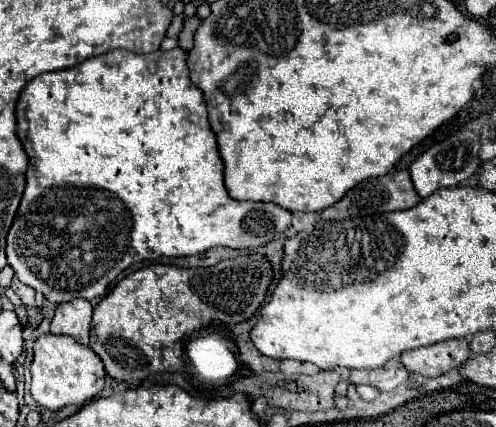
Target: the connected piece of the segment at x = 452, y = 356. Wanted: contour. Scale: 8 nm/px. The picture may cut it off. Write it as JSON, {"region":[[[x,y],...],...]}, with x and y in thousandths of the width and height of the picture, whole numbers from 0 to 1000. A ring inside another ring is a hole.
{"region":[[[905,794],[808,827],[813,859],[853,883],[885,883],[909,864],[925,864],[942,841],[946,803],[938,794]]]}

